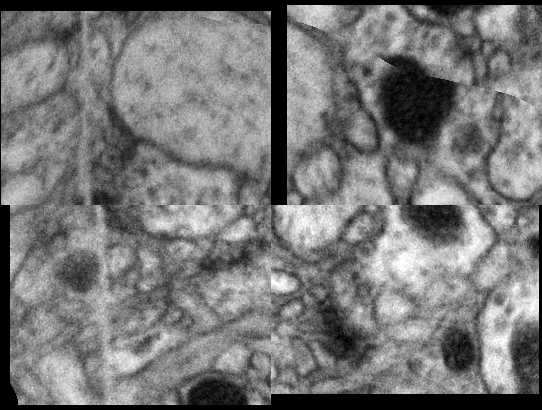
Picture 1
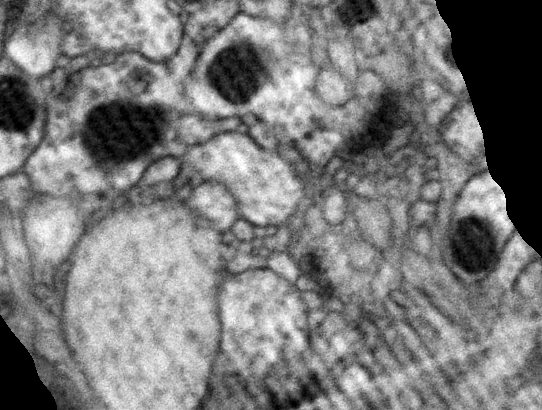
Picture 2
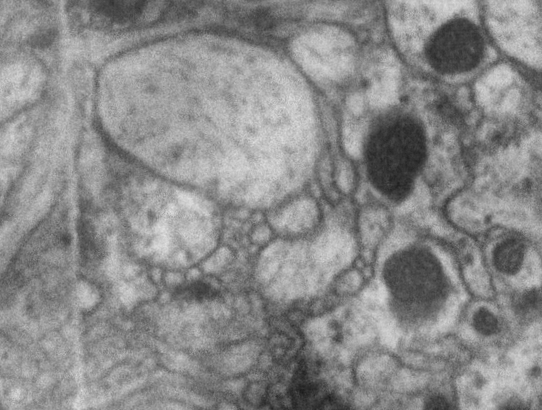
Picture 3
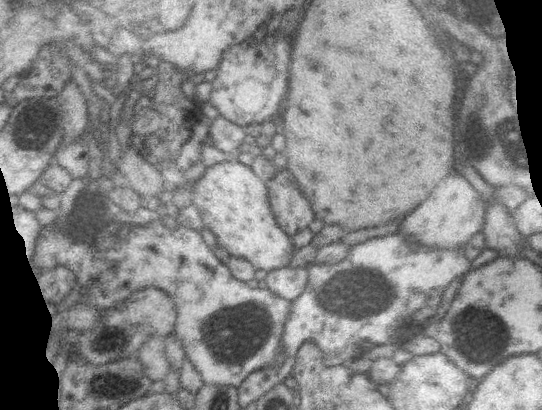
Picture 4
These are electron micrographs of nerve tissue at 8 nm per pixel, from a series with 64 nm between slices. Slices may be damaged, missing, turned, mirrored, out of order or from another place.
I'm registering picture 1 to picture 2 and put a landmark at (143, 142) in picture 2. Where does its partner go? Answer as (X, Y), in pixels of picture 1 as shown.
(402, 124)

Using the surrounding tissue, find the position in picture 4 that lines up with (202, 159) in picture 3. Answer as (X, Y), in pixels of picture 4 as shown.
(320, 94)

